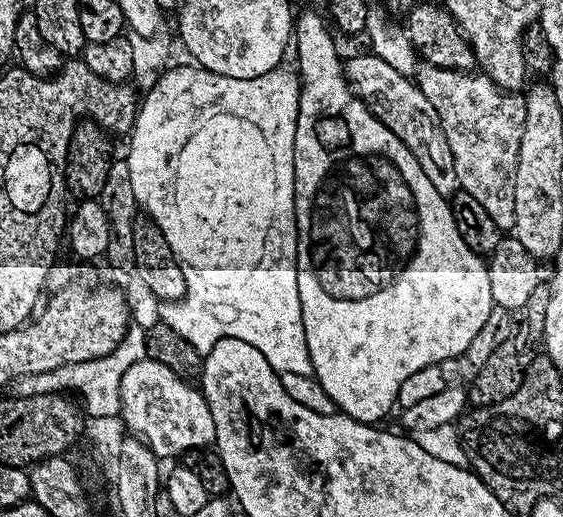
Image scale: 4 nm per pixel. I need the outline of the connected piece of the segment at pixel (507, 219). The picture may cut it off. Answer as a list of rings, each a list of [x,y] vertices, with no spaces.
[[[439,65],[421,66],[414,76],[414,82],[417,87],[422,89],[422,93],[426,93],[426,101],[430,101],[430,105],[434,105],[434,113],[439,117],[442,129],[446,133],[446,141],[450,141],[450,153],[454,153],[454,169],[456,170],[456,181],[459,190],[470,193],[470,197],[474,197],[474,201],[479,201],[482,209],[486,209],[486,213],[490,213],[490,217],[494,217],[494,225],[498,225],[501,232],[511,232],[514,228],[514,173],[516,172],[516,162],[518,161],[518,149],[522,141],[522,129],[526,125],[526,105],[524,104],[523,94],[500,90],[483,73],[454,71],[451,67],[442,67]]]

